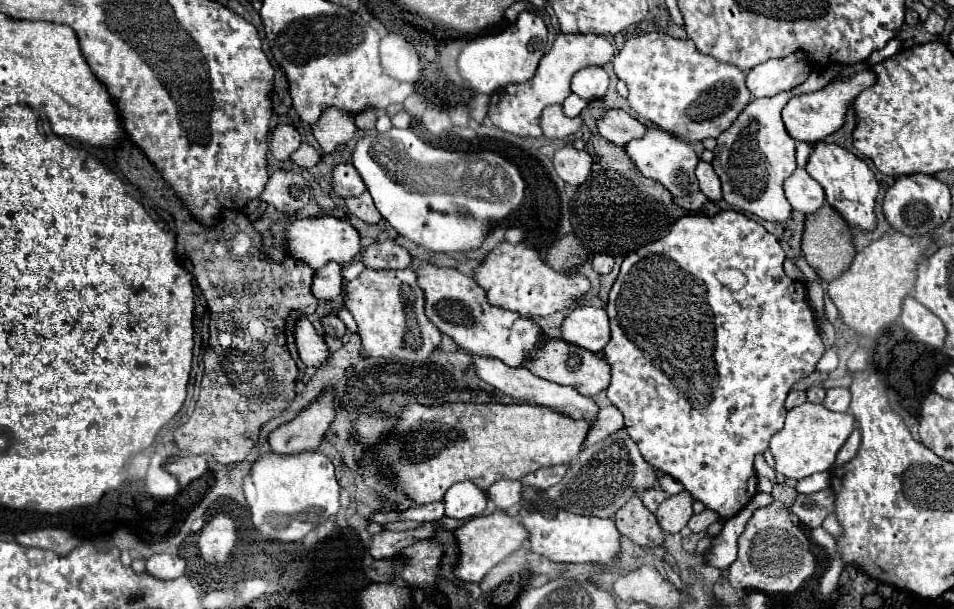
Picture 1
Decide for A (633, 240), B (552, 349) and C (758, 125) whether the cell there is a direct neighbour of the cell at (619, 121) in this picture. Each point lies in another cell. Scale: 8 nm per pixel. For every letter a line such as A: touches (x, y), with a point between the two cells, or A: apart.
A: touches (607, 139)
B: apart
C: apart

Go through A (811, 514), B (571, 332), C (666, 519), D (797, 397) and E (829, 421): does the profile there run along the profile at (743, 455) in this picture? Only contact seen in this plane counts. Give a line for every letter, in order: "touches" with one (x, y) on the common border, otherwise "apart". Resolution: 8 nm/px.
A: apart
B: touches (610, 328)
C: touches (690, 494)
D: touches (785, 400)
E: touches (779, 430)

